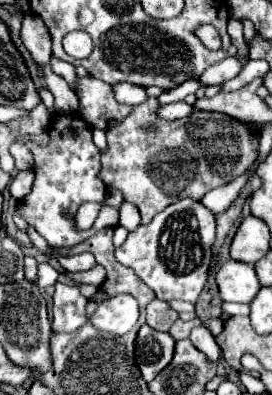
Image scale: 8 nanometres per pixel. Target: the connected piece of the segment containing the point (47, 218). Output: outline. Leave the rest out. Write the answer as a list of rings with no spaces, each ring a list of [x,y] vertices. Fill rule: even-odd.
[[[66,115],[66,125],[62,121],[64,117],[58,117],[48,129],[48,143],[26,143],[28,149],[34,155],[34,185],[32,191],[22,197],[16,205],[16,211],[32,225],[50,247],[62,249],[62,247],[74,247],[82,243],[84,239],[96,235],[102,229],[114,229],[118,225],[118,209],[108,207],[104,203],[106,199],[106,185],[100,179],[100,151],[92,143],[92,125],[88,125],[80,115]],[[86,201],[100,203],[98,219],[94,221],[92,229],[86,233],[74,233],[74,217],[72,213]],[[58,217],[60,217],[60,229],[58,229]]]

